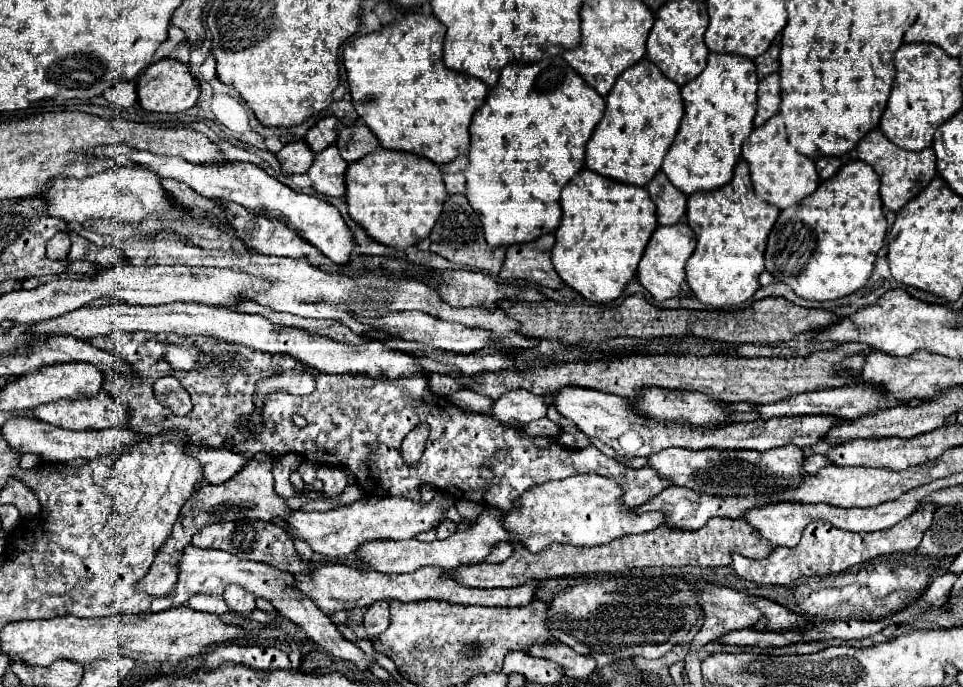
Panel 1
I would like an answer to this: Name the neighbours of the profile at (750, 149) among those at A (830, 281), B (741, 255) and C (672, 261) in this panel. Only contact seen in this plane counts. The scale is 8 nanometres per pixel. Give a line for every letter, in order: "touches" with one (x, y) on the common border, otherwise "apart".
A: touches (812, 192)
B: touches (755, 191)
C: apart

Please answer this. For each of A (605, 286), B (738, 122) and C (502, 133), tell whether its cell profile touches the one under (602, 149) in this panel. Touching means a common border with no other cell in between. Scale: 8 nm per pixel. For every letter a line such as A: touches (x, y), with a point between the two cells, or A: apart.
A: touches (617, 181)
B: touches (678, 128)
C: touches (600, 120)

